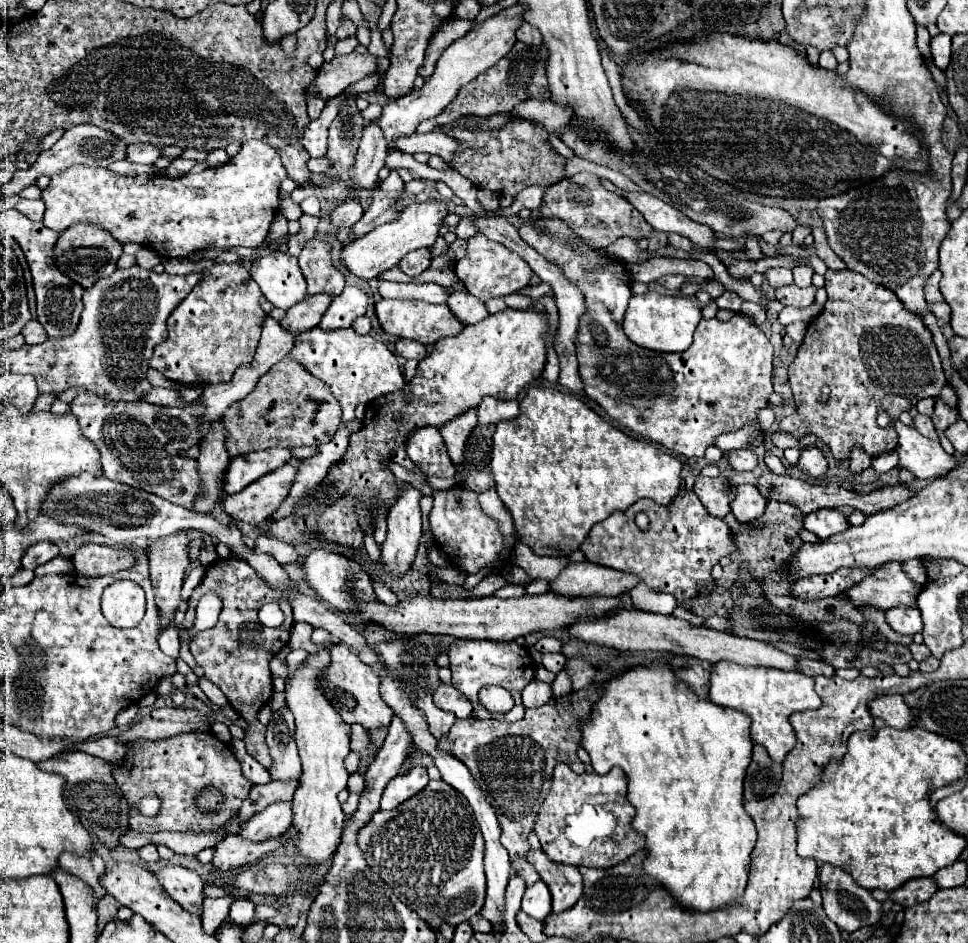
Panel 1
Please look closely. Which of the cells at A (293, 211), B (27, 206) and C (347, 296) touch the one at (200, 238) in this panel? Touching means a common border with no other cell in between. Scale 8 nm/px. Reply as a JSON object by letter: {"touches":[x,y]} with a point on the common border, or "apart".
{"A":{"touches":[279,203]},"B":{"touches":[45,208]},"C":"apart"}

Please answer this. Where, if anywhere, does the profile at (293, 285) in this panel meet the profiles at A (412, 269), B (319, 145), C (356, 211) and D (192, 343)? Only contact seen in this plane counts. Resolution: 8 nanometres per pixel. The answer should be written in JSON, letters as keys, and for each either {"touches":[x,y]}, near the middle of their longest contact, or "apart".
{"A":"apart","B":"apart","C":"apart","D":{"touches":[257,284]}}

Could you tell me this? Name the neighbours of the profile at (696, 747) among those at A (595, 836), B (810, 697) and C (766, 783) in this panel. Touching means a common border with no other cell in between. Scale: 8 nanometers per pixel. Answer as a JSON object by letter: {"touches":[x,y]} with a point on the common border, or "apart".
{"A":{"touches":[628,801]},"B":{"touches":[738,711]},"C":{"touches":[745,772]}}

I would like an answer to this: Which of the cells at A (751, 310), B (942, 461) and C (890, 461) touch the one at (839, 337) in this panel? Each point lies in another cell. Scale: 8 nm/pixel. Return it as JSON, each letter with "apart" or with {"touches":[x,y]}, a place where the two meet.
{"A":"apart","B":{"touches":[888,426]},"C":{"touches":[884,452]}}

